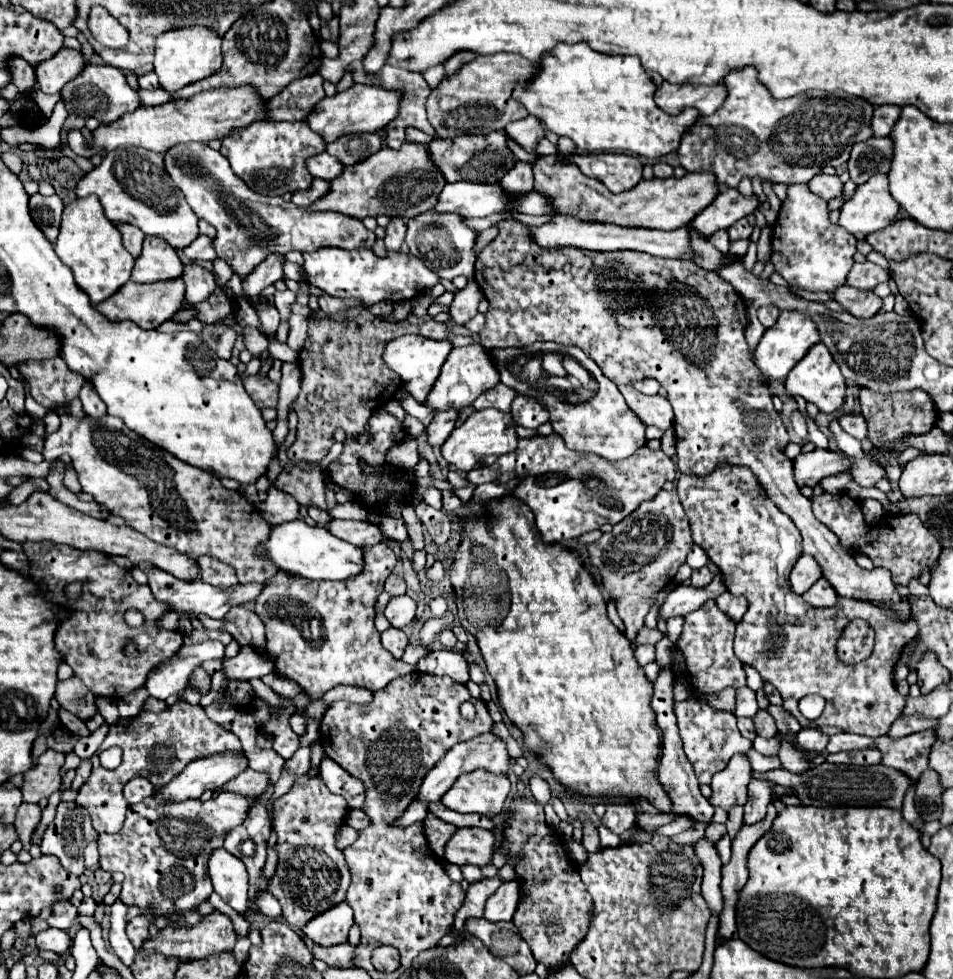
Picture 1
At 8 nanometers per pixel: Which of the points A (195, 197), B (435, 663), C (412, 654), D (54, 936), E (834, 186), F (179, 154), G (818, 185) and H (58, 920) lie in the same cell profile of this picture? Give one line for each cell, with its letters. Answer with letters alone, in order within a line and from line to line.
A F
B
C
D
E G
H

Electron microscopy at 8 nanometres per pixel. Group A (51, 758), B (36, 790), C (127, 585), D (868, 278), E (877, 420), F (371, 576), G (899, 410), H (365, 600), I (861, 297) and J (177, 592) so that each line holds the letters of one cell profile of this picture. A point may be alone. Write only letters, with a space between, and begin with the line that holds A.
A B
C
D
E G
F H
I
J

